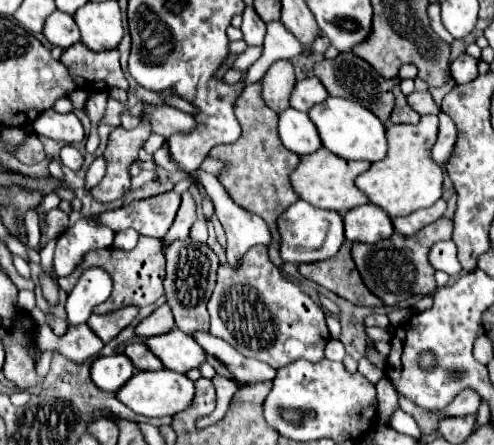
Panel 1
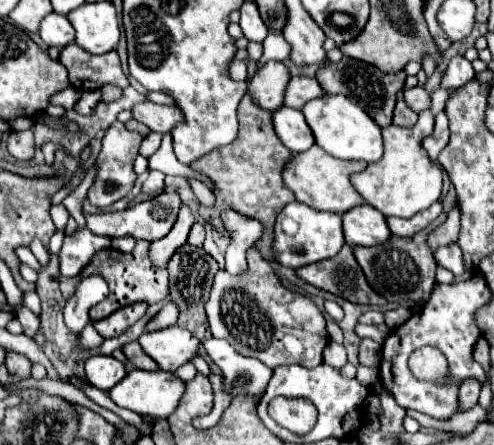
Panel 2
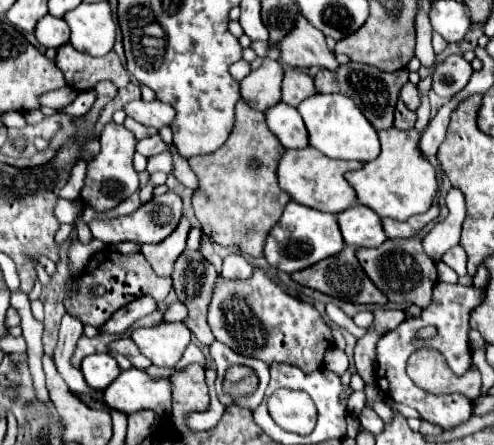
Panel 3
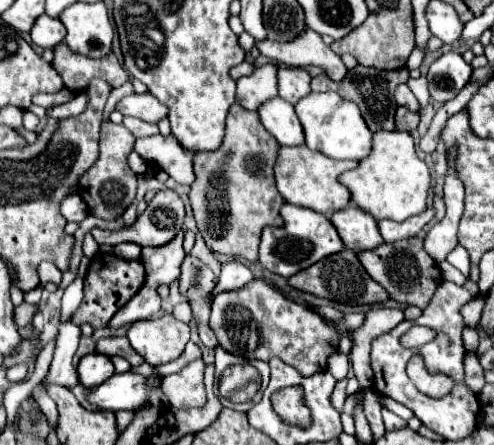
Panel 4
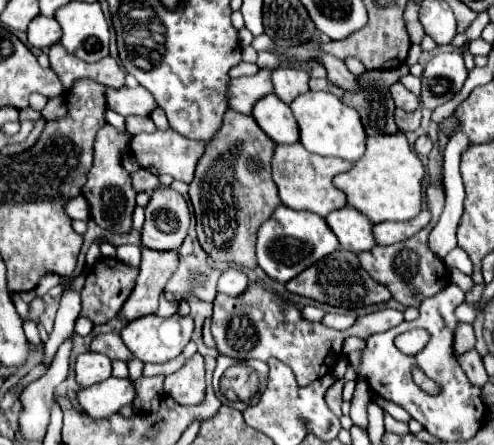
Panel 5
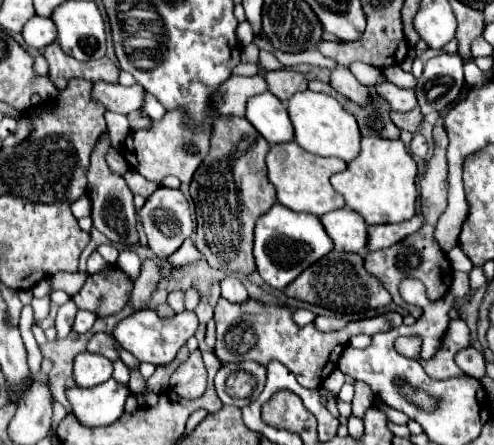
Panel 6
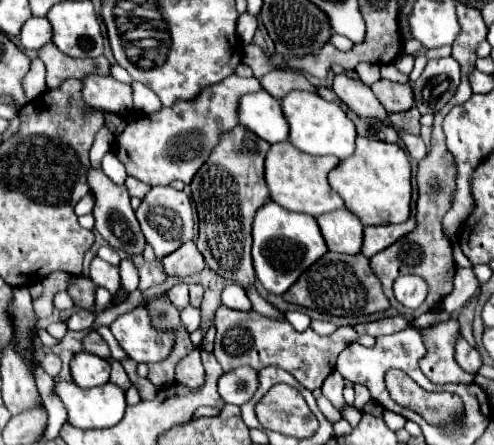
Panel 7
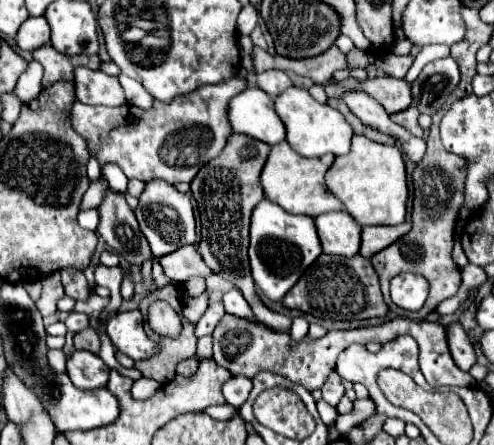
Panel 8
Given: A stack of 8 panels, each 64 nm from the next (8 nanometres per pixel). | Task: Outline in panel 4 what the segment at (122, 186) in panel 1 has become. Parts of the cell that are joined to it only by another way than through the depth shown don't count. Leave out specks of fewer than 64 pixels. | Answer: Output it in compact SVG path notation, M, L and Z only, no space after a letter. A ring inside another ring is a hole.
M112 122L102 124L102 130L100 130L100 156L92 164L92 168L80 178L80 190L78 190L78 194L88 204L88 210L94 216L114 220L134 200L136 190L138 190L138 178L126 162L128 154L134 148L134 142L136 142L136 138L124 126L118 126L118 124L112 124Z

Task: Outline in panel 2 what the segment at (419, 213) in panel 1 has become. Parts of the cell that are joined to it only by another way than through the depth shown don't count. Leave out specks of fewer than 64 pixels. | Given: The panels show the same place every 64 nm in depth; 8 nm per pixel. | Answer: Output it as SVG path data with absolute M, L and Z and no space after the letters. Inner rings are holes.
M434 202L430 208L414 214L408 220L388 218L388 226L390 226L390 232L396 234L396 236L414 236L416 232L426 228L432 220L436 220L440 216L440 212L442 212L442 202Z

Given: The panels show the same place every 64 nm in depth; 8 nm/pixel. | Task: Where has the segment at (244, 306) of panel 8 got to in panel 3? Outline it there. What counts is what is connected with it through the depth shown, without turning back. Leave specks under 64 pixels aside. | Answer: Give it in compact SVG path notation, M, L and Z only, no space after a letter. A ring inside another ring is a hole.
M234 252L224 258L224 266L222 266L220 274L230 280L236 280L236 278L246 280L252 274L252 266L248 264L248 260L240 252Z

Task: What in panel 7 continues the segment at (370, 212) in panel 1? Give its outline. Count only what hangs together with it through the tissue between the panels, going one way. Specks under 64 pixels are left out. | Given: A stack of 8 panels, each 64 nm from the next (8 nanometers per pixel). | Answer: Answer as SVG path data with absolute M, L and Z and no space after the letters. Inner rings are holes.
M346 208L326 212L318 218L320 230L326 238L330 252L358 254L362 248L362 222L356 214Z

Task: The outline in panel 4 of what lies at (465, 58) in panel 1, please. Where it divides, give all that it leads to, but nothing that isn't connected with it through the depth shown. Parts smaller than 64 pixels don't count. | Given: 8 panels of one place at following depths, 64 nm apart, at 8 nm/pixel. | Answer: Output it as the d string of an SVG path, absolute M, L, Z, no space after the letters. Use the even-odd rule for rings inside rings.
M448 52L430 64L426 76L430 82L430 96L438 102L448 102L468 84L470 76L472 66L466 64L458 52Z

